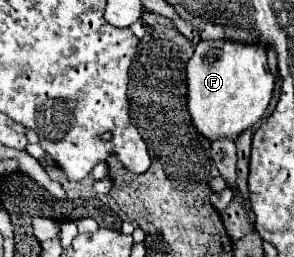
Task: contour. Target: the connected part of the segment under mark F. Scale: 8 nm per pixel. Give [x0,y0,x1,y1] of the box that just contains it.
[188,41,274,137]

